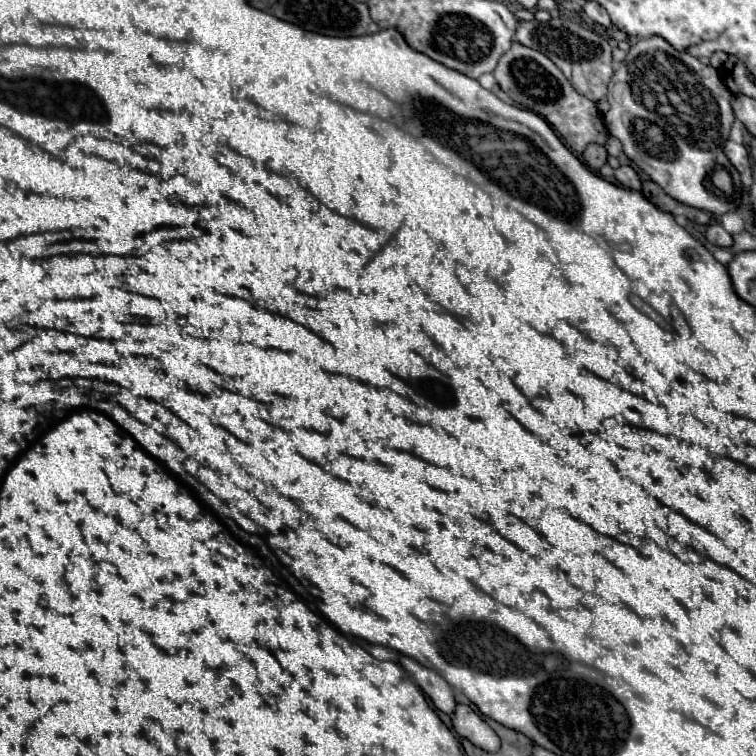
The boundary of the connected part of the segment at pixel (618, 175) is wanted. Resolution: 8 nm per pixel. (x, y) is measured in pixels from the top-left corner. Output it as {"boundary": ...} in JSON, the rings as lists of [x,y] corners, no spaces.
{"boundary":[[[627,165],[615,169],[615,179],[617,179],[617,181],[621,183],[621,187],[625,187],[625,189],[633,189],[633,191],[639,191],[639,189],[641,189],[639,175],[637,175],[631,167],[627,167]]]}

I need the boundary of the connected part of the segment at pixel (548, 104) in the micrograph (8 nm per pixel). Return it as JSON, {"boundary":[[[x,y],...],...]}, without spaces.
{"boundary":[[[513,43],[511,49],[499,59],[497,69],[493,71],[493,77],[495,77],[497,85],[517,105],[541,115],[573,153],[579,155],[589,143],[599,143],[599,145],[605,143],[607,131],[605,131],[603,117],[597,111],[595,103],[591,99],[579,95],[571,87],[567,77],[557,69],[557,65],[549,57],[541,55],[539,51]]]}

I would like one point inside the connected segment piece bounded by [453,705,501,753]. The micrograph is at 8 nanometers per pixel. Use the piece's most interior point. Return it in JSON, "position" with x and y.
{"position":[466,722]}

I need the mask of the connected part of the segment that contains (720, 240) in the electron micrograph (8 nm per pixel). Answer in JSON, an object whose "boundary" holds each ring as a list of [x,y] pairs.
{"boundary":[[[713,223],[713,225],[709,225],[709,229],[707,229],[707,233],[705,233],[705,237],[707,237],[707,241],[709,243],[713,243],[713,245],[717,245],[717,247],[731,247],[733,245],[733,239],[731,239],[731,235],[719,225],[719,223]]]}

